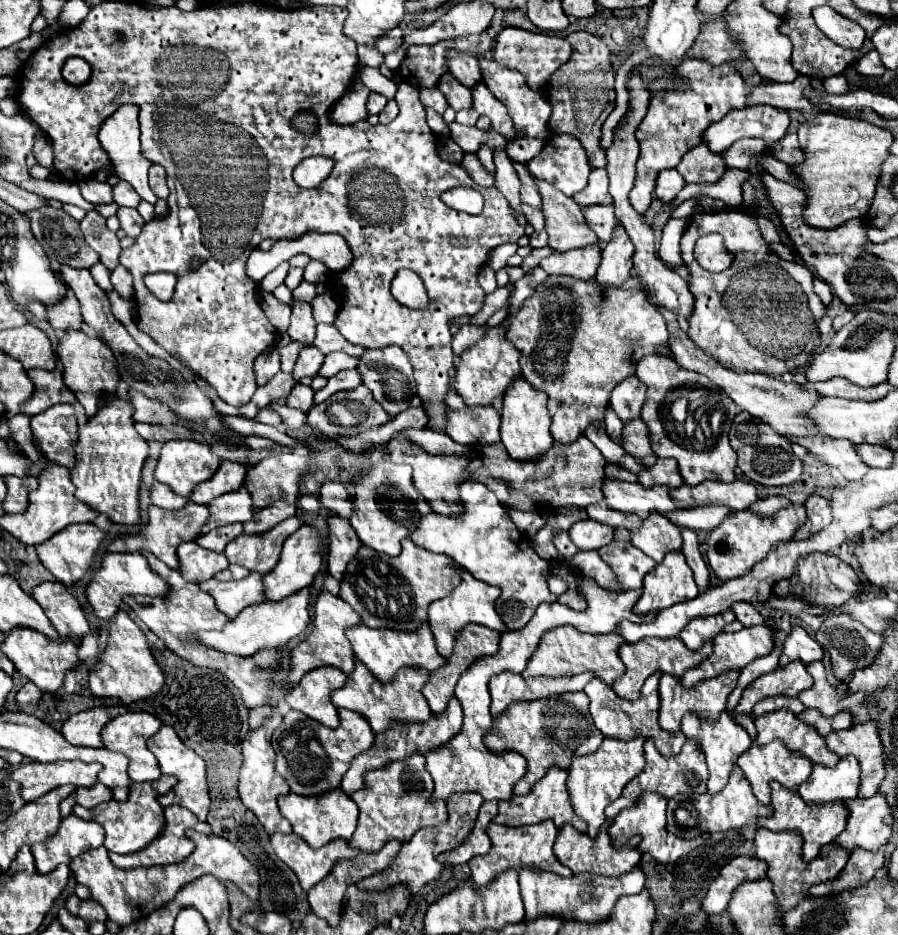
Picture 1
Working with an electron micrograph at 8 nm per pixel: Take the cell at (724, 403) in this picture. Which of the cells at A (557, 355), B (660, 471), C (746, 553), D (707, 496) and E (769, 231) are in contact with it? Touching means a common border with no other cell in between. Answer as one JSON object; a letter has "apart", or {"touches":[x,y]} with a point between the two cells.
{"A":{"touches":[640,359]},"B":{"touches":[678,466]},"C":"apart","D":{"touches":[710,479]},"E":"apart"}

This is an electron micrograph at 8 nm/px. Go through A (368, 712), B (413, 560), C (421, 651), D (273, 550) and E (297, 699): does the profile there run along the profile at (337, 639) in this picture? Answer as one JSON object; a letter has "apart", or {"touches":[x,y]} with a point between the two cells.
{"A":{"touches":[353,670]},"B":{"touches":[352,608]},"C":{"touches":[350,641]},"D":"apart","E":{"touches":[319,668]}}

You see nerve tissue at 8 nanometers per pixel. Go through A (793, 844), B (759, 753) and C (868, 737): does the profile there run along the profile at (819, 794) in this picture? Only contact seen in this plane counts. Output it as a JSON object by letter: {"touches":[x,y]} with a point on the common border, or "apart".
{"A":"apart","B":{"touches":[806,779]},"C":{"touches":[859,771]}}

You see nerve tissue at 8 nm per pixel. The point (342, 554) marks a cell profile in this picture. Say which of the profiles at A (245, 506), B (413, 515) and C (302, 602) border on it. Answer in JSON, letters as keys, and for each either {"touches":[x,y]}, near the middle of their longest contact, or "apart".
{"A":"apart","B":{"touches":[355,532]},"C":"apart"}

